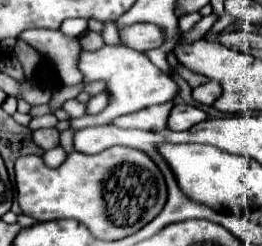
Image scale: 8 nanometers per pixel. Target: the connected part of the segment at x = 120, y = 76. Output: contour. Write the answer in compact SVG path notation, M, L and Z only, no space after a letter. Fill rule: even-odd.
M104 45L102 49L94 51L94 53L82 51L78 67L80 67L86 83L96 81L96 79L104 79L108 83L110 103L100 113L100 117L72 119L70 121L72 129L82 129L82 127L88 127L88 125L104 125L104 123L110 123L112 119L120 117L122 113L128 115L128 113L140 111L144 107L150 107L150 105L172 101L174 95L176 95L176 91L178 91L178 87L176 87L176 83L172 81L170 75L162 73L156 65L152 65L152 61L144 53L138 53L138 51L132 51L132 49L128 51L128 47L110 47L110 45Z

